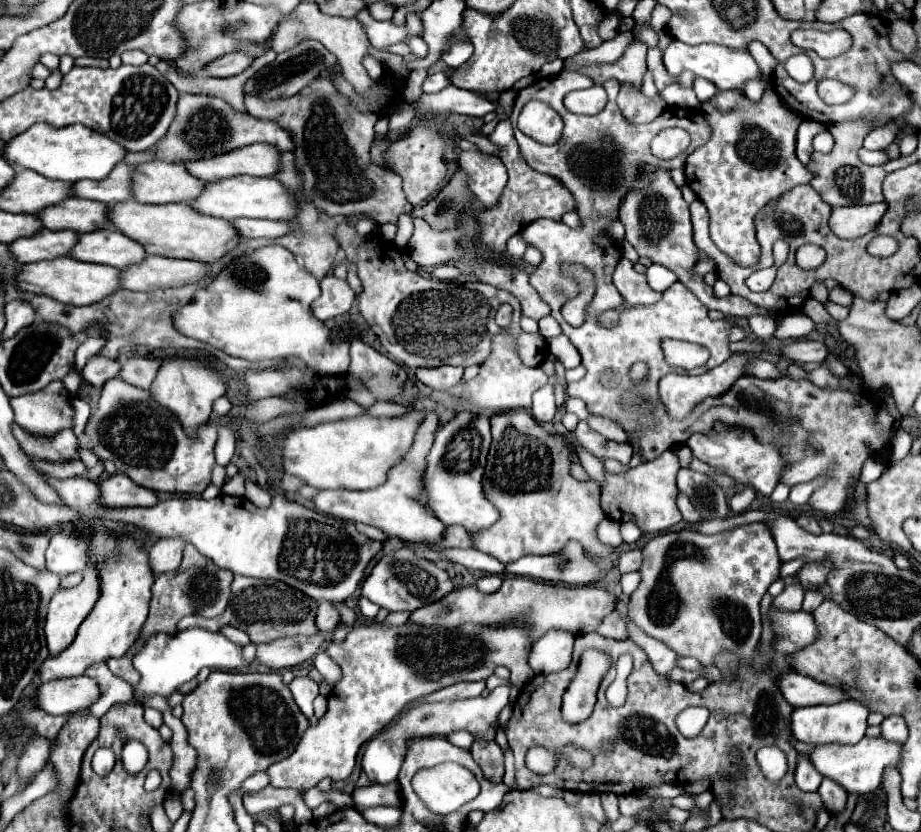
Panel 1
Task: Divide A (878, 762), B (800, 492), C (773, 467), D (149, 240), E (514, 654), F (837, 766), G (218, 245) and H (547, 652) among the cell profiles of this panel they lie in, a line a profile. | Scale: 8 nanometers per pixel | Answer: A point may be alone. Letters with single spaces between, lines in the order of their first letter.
A F
B
C
D G
E
H

